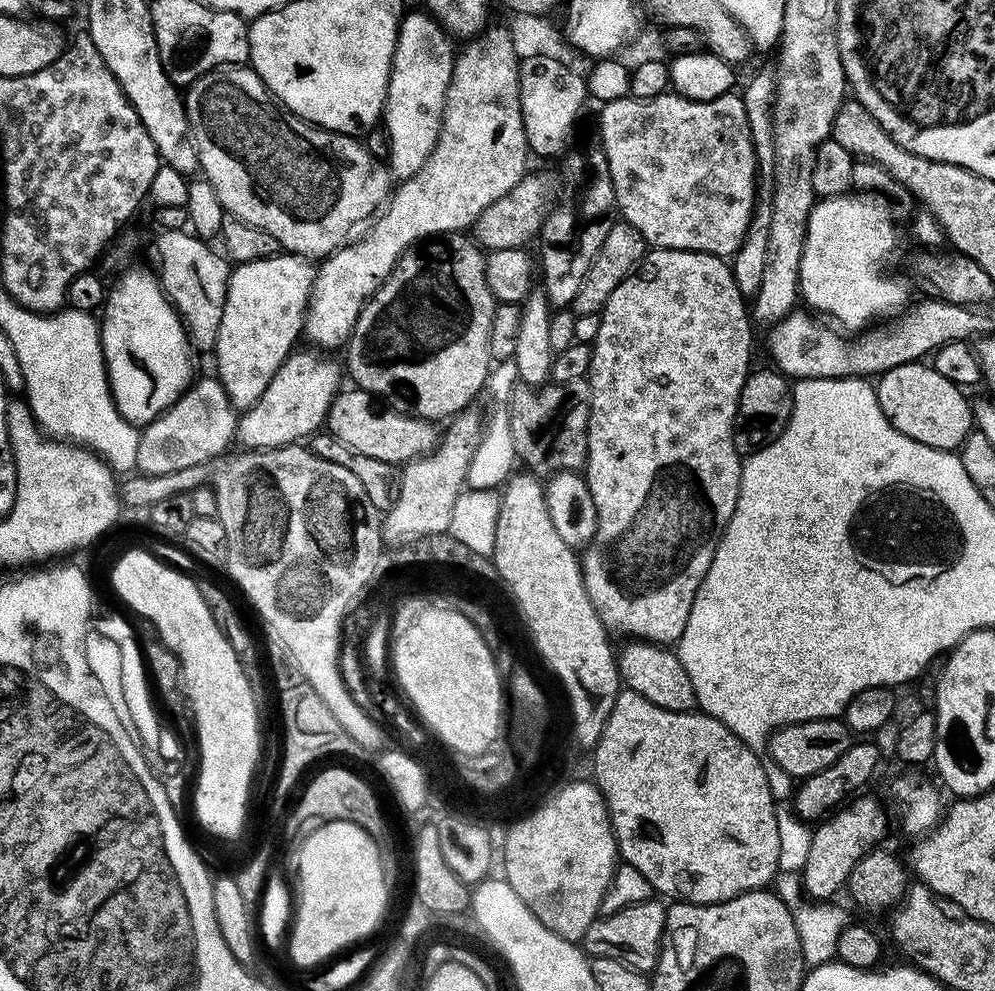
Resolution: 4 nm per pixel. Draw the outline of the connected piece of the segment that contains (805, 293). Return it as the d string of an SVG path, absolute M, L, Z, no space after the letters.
M860 194L826 196L817 199L808 219L808 229L804 235L804 256L800 260L799 299L803 303L805 300L809 304L805 305L813 313L823 314L825 317L833 316L837 320L835 323L841 329L864 330L875 321L872 320L875 316L892 318L905 311L910 304L908 288L902 281L895 280L884 269L884 263L891 258L892 251L896 248L895 227L897 228L897 225L887 207L875 199L865 198Z

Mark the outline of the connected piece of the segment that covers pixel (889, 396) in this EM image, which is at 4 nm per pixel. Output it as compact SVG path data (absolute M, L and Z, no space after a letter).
M931 363L894 366L879 373L874 387L878 406L882 406L882 414L886 414L894 430L898 430L898 434L906 434L906 438L914 442L922 442L922 446L956 452L968 433L973 431L972 404L964 397L967 396L965 389L950 382L950 378L942 378Z

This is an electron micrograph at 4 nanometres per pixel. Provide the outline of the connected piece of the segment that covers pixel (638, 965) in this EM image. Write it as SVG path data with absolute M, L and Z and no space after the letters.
M653 898L626 906L626 910L618 910L618 914L600 916L590 926L590 930L586 930L582 941L583 951L589 957L614 958L614 962L622 962L645 974L651 973L660 957L660 943L664 937L668 913L668 908L659 902L659 899Z

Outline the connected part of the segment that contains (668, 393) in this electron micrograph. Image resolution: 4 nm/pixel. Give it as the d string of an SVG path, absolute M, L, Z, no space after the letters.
M652 248L640 267L624 279L622 286L618 286L614 294L610 294L610 302L606 302L599 316L601 325L598 326L598 334L592 344L592 361L587 374L590 398L586 465L587 485L597 508L597 530L595 539L583 549L580 573L584 575L586 594L609 633L617 632L620 636L628 636L624 638L672 646L688 629L686 618L690 618L690 606L694 606L698 586L702 586L702 578L706 578L706 570L710 570L710 562L714 562L720 535L727 530L734 514L734 506L738 502L742 456L734 446L732 429L736 423L740 391L753 367L754 321L746 298L738 290L729 261L725 257L669 248Z

